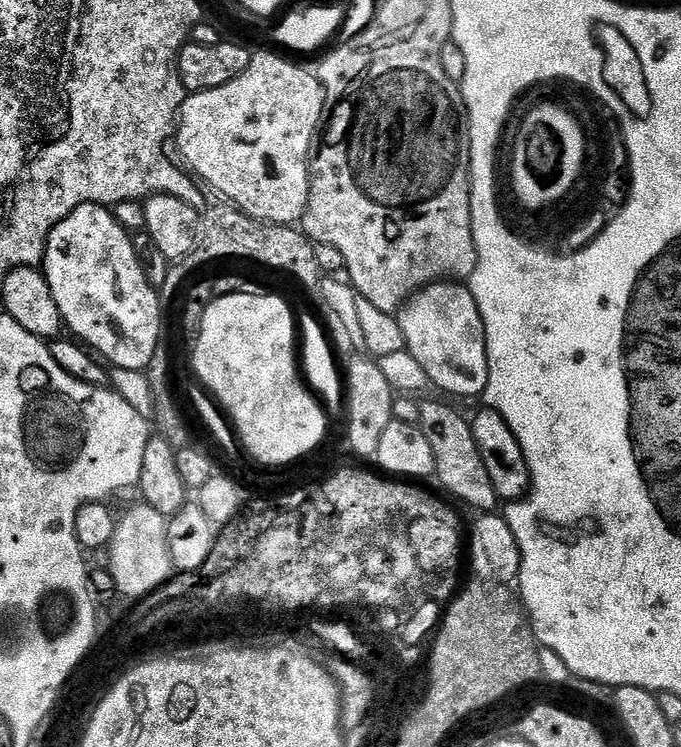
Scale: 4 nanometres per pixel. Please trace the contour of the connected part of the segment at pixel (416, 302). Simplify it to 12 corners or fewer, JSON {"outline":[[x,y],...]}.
{"outline":[[464,282],[428,284],[397,313],[434,388],[481,397],[488,351]]}

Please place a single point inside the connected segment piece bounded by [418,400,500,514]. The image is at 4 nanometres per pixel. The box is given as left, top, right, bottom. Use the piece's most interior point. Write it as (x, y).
(459, 467)

